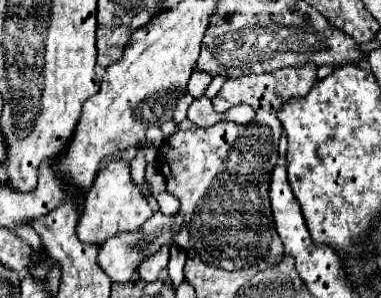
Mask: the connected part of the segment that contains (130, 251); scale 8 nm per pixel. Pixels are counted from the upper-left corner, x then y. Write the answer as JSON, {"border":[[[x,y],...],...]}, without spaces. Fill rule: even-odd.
{"border":[[[156,212],[148,222],[144,222],[140,230],[118,234],[110,238],[108,242],[100,246],[100,254],[98,254],[100,268],[110,276],[112,282],[128,282],[132,278],[132,270],[138,268],[144,256],[148,256],[150,252],[156,252],[162,244],[172,244],[172,232],[176,232],[180,222],[182,220],[178,216],[164,216],[162,212]]]}

